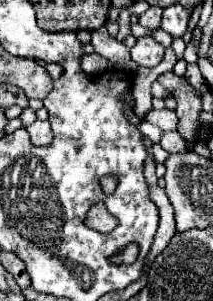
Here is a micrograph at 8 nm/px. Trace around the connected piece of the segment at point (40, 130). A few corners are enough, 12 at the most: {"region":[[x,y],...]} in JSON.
{"region":[[36,120],[26,126],[34,146],[48,146],[52,130],[48,122]]}

